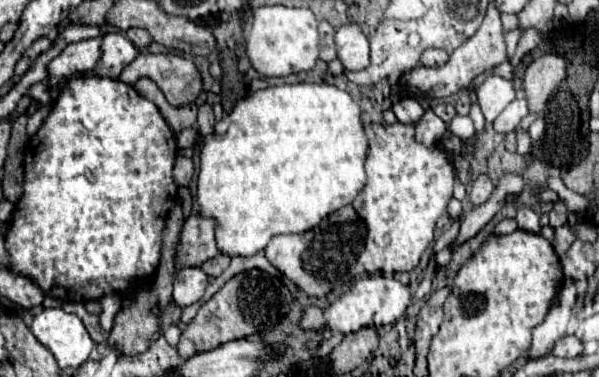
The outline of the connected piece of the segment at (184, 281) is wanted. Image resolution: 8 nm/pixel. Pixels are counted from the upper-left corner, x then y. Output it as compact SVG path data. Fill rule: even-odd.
M186 267L180 269L174 277L174 293L172 293L172 303L178 307L188 307L196 301L202 299L204 289L208 285L208 275L198 269L198 267Z

